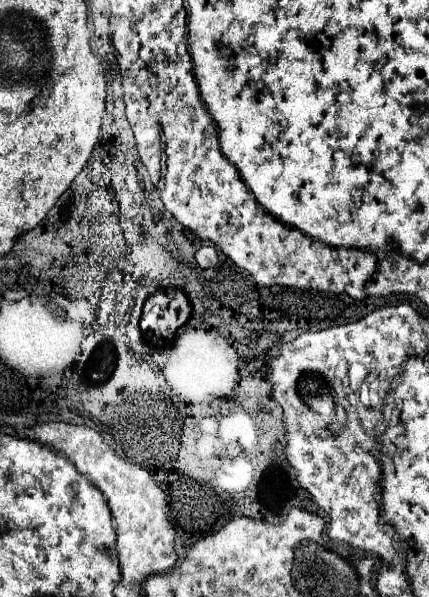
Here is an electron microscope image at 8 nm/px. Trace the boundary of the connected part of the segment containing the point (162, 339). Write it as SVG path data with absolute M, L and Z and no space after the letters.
M170 288L150 294L144 302L140 328L144 340L152 346L166 346L172 342L176 330L188 322L192 304L184 290Z

